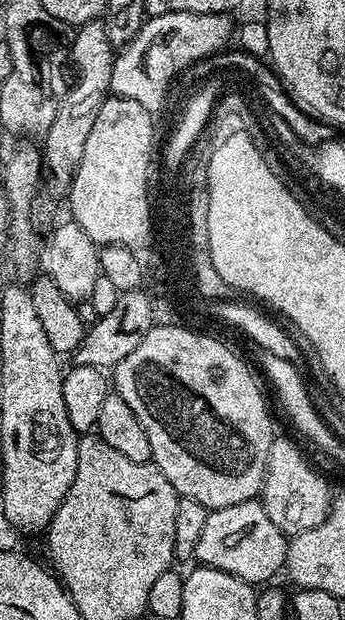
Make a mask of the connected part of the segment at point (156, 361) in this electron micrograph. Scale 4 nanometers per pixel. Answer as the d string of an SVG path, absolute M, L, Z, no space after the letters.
M158 330L149 335L149 339L146 339L140 349L131 349L131 353L127 353L127 357L123 357L123 361L119 361L111 371L111 383L115 388L116 395L123 397L123 401L127 401L127 405L131 405L135 417L139 417L139 425L143 425L143 429L147 433L147 441L151 441L153 466L158 467L163 473L163 477L167 477L167 481L171 481L171 485L180 498L199 501L199 505L209 508L210 511L227 509L227 505L239 505L239 501L257 499L260 496L261 484L265 482L265 470L269 464L269 450L275 438L273 419L269 416L265 395L261 392L256 377L249 372L248 365L234 351L232 346L220 347L218 343L198 338L197 335L191 335L186 331Z

